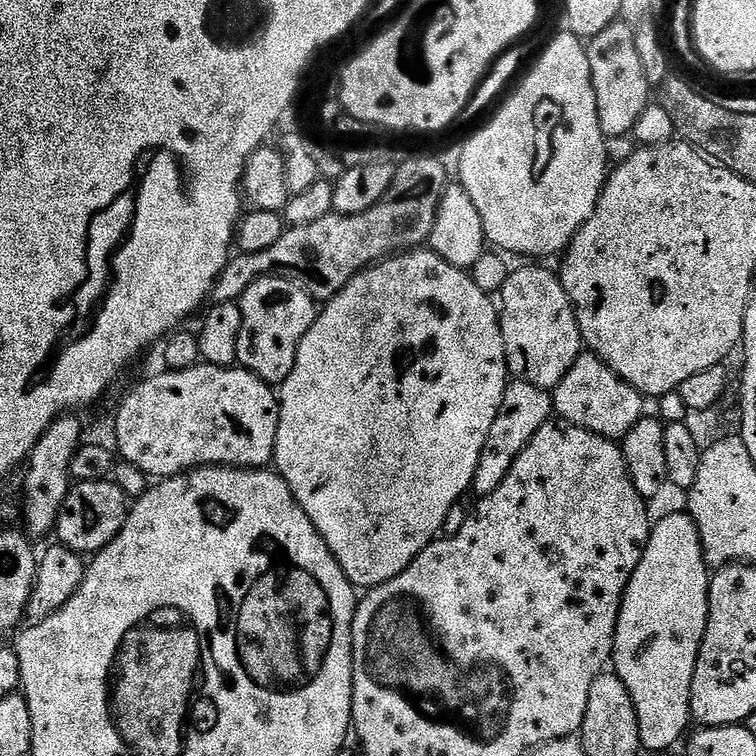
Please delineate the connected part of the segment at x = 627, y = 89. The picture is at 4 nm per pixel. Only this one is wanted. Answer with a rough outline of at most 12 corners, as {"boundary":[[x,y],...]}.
{"boundary":[[635,31],[587,41],[605,137],[628,136],[649,104]]}

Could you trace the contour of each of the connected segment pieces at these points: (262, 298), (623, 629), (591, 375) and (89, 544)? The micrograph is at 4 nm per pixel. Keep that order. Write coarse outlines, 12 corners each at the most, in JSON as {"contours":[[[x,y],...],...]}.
{"contours":[[[281,276],[239,298],[236,364],[290,378],[317,301]],[[672,512],[620,603],[610,661],[645,753],[692,720],[710,565]],[[582,354],[551,393],[563,423],[613,442],[645,397]],[[111,479],[73,483],[54,536],[95,554],[122,530],[130,501]]]}

